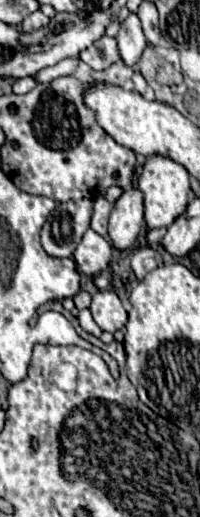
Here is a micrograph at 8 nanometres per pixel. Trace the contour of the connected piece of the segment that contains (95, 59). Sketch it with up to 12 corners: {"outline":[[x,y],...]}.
{"outline":[[102,36],[80,60],[104,70],[120,60],[116,38]]}

